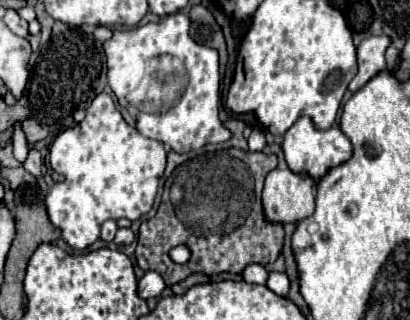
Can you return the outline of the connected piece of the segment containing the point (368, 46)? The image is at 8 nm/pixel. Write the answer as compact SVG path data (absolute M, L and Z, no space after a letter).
M379 35L379 37L367 37L359 43L357 47L357 65L359 71L353 77L353 81L349 83L349 91L355 93L357 89L361 89L373 75L377 75L379 71L385 69L385 49L389 47L389 39L387 35Z

